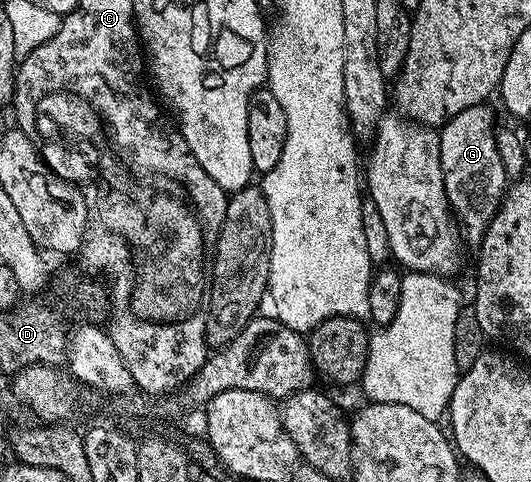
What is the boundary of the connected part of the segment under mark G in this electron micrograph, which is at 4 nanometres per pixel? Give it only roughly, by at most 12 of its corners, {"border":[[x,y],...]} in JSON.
{"border":[[494,112],[441,125],[440,166],[461,235],[481,245],[506,194]]}

